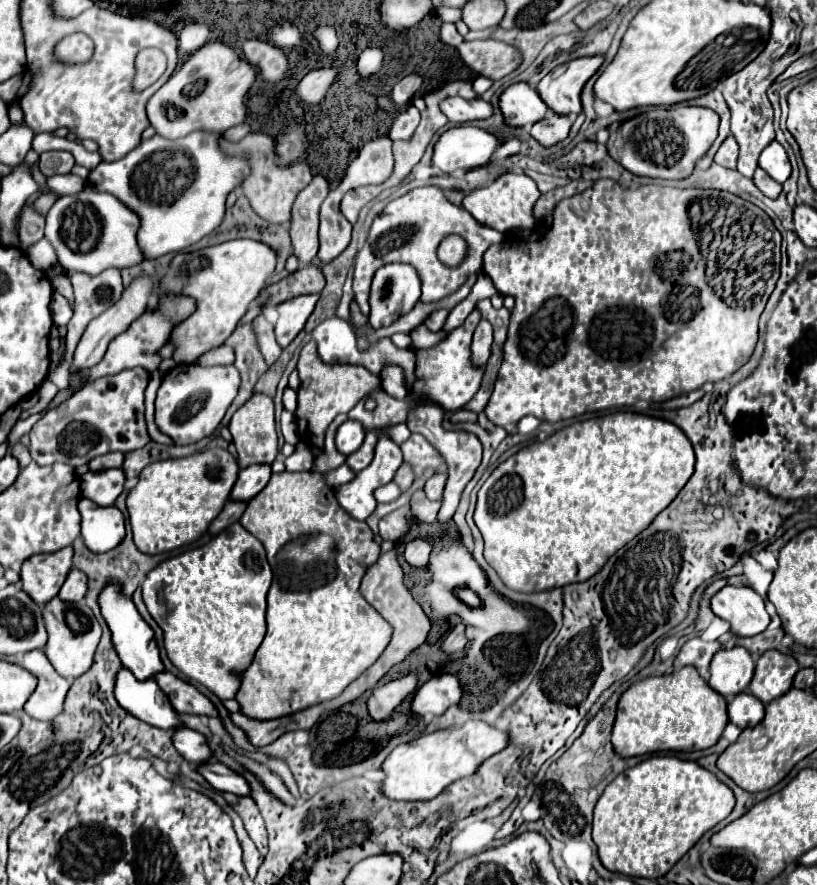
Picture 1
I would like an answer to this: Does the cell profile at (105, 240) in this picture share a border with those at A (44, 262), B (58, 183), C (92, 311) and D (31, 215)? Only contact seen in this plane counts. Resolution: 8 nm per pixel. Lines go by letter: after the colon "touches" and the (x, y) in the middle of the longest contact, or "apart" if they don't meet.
A: touches (53, 248)
B: touches (72, 194)
C: touches (95, 274)
D: touches (44, 226)

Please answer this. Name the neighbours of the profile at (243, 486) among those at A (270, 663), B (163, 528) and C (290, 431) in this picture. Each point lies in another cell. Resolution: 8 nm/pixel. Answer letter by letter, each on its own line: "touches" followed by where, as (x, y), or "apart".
A: touches (262, 488)
B: touches (233, 485)
C: apart

